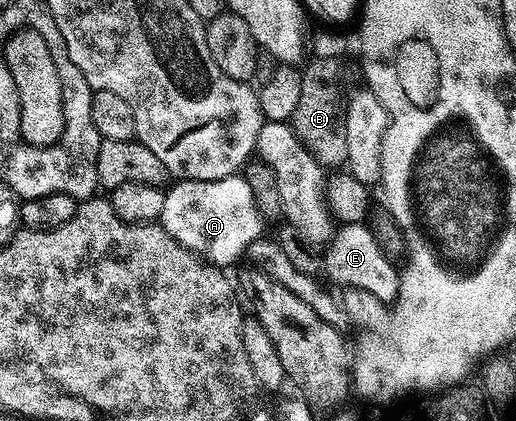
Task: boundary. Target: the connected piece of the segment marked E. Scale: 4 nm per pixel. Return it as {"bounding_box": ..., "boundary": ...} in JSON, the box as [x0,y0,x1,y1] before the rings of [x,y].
{"bounding_box":[324,223,400,302],"boundary":[[[341,223],[333,231],[324,252],[324,268],[328,276],[336,284],[344,284],[345,289],[369,291],[379,300],[391,302],[396,299],[400,289],[400,274],[397,265],[382,250],[378,250],[378,242],[374,242],[374,234],[367,223]]]}

